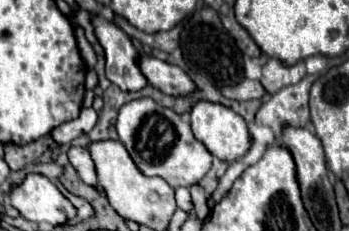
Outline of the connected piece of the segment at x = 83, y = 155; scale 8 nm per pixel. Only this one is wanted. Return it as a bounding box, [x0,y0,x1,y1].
[67,147,97,185]

